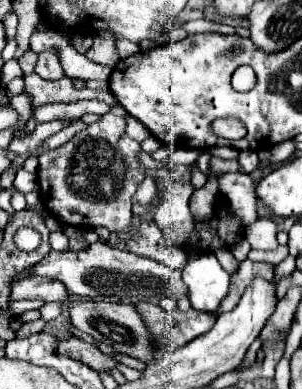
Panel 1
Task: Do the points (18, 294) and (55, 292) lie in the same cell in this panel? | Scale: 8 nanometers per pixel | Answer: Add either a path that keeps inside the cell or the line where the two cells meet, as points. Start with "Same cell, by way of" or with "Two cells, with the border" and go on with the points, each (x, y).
Same cell, by way of (36, 290)

